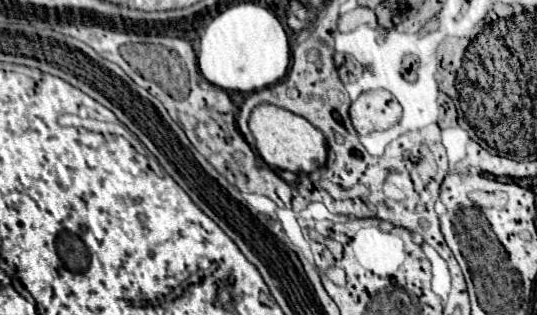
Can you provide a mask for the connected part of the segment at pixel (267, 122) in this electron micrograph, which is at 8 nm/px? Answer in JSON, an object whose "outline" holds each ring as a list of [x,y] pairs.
{"outline":[[[259,104],[253,108],[248,125],[254,138],[253,147],[273,170],[311,174],[317,168],[325,166],[325,162],[327,162],[325,136],[303,116],[297,116],[289,110],[273,106],[273,104]]]}

